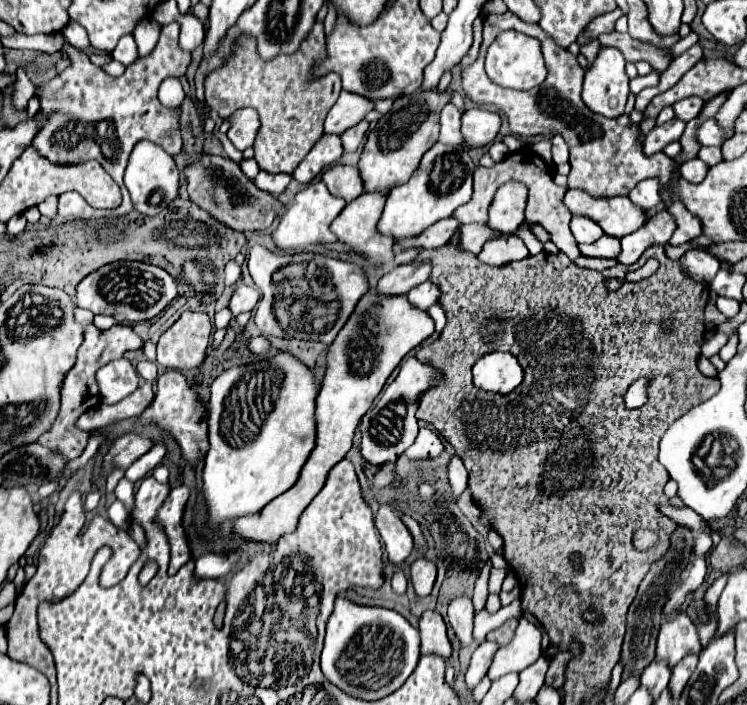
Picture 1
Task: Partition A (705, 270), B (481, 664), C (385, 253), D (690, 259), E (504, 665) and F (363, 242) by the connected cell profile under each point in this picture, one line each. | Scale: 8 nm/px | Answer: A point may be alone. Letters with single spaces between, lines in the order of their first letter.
A D
B
C F
E

